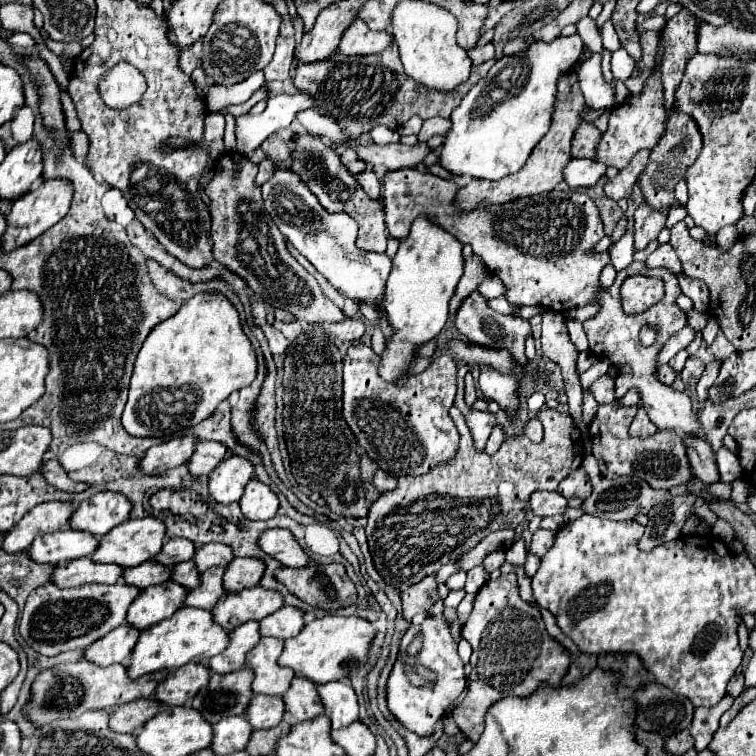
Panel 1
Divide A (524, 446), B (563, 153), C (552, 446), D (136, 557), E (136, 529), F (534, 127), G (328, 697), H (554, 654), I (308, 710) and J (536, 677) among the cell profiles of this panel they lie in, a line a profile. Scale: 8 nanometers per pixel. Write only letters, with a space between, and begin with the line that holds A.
A C
B
D E
F
G
H J
I

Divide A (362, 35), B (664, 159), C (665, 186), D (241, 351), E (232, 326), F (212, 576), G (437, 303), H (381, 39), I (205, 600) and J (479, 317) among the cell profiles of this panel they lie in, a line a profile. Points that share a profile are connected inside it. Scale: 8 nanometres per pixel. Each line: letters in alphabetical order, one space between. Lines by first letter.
A H
B C
D E
F I
G
J

